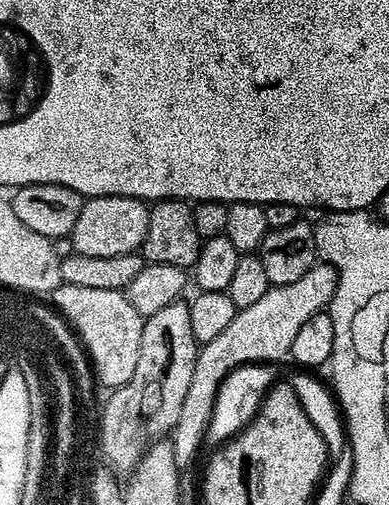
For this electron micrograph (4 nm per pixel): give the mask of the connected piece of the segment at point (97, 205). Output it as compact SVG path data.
M91 197L83 200L82 210L68 238L69 248L80 255L124 255L141 250L148 235L150 205L135 197Z

